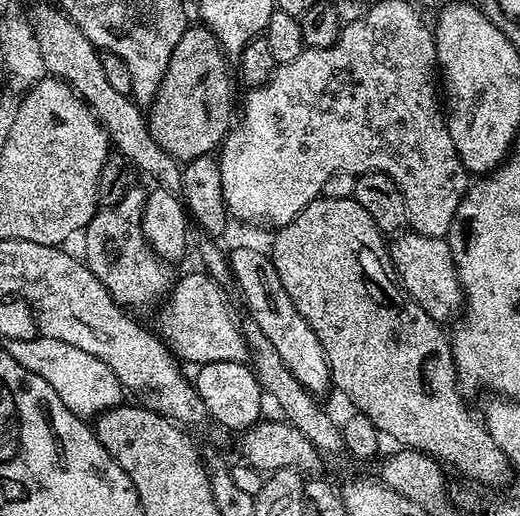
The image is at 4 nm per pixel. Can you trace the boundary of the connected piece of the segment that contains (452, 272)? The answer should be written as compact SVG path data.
M409 229L394 239L397 240L393 244L390 242L387 247L388 262L395 272L397 282L419 305L419 309L438 321L446 321L456 311L460 312L463 307L463 292L448 238L427 237Z

